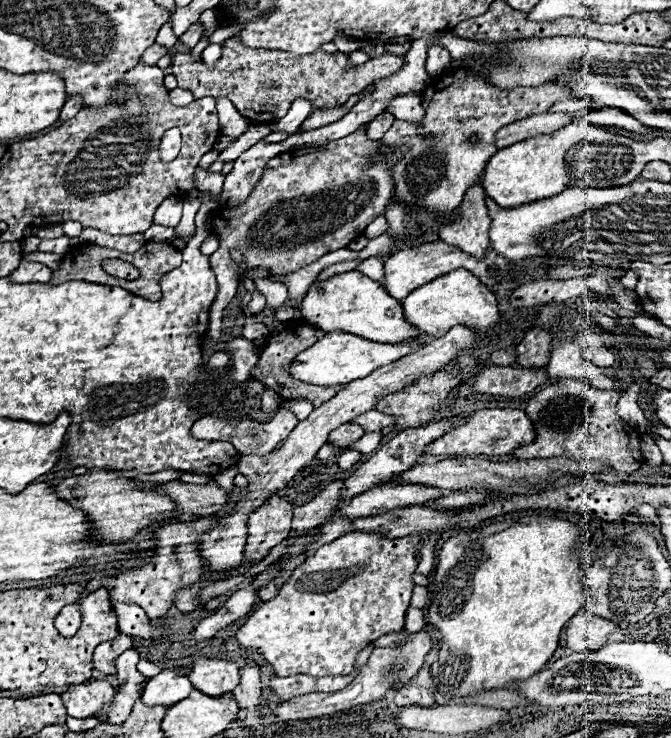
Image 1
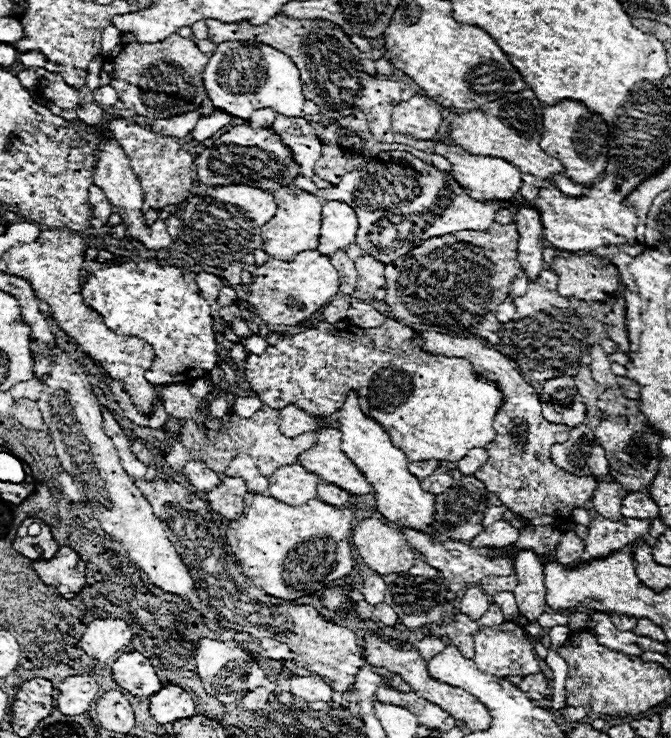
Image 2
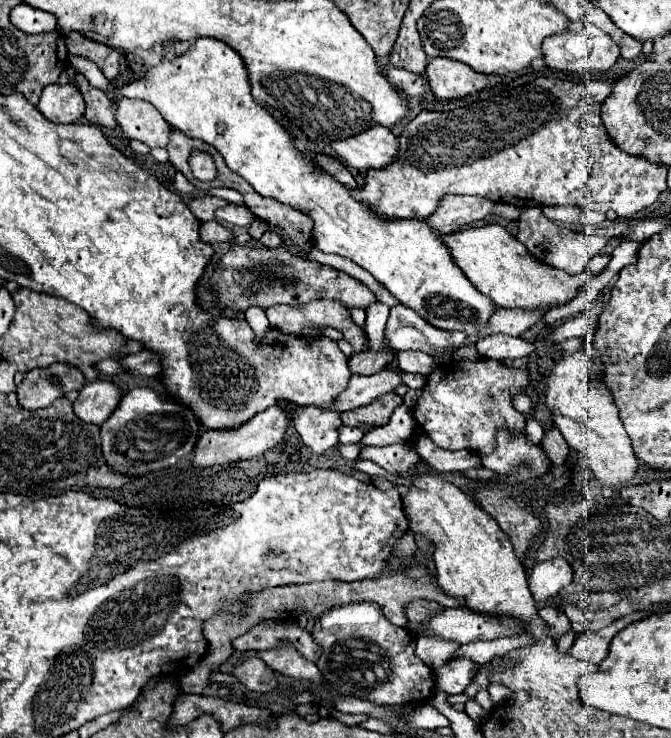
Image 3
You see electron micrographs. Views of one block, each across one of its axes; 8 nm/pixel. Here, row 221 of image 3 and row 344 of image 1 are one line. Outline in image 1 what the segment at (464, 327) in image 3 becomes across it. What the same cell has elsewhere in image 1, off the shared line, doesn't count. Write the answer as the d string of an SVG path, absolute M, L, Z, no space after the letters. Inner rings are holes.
M330 332L324 338L320 338L316 344L310 348L302 350L290 364L290 376L312 386L338 386L338 384L348 384L352 380L360 380L374 372L380 366L386 366L390 362L396 362L398 358L420 350L424 344L410 340L402 344L382 344L382 342L372 342L366 338L360 338L350 332Z

